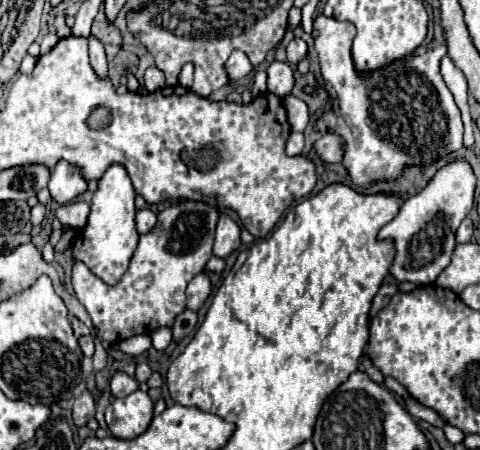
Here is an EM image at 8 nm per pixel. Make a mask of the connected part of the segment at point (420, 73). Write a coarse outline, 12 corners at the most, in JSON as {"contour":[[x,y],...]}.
{"contour":[[317,16],[315,132],[343,140],[355,186],[463,146],[439,72],[447,46],[375,72],[355,26]]}

